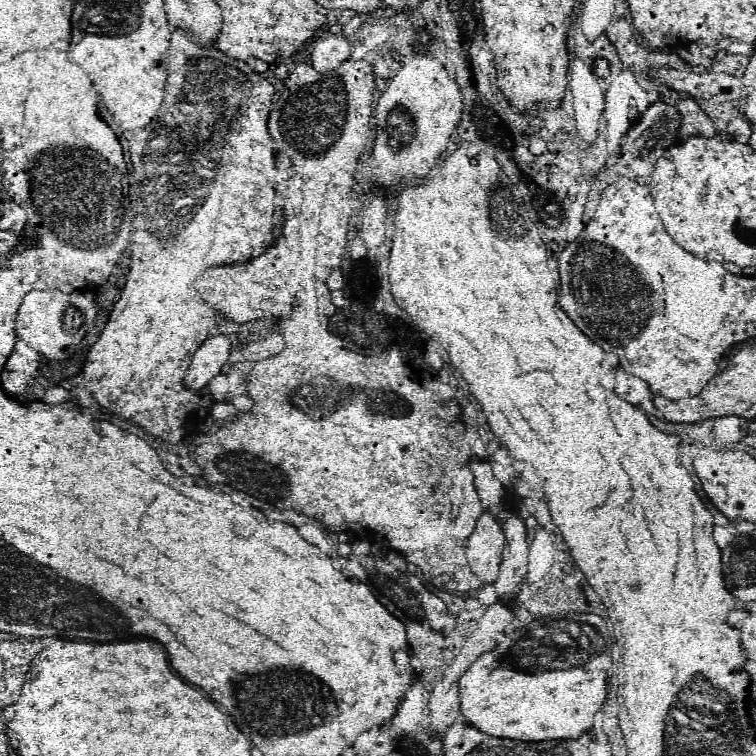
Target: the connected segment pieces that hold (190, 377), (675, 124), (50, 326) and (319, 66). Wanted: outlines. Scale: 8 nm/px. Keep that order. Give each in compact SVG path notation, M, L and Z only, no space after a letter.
M217 334L207 338L191 358L189 370L185 374L185 384L189 384L193 390L205 388L209 380L215 378L227 364L230 350L231 342L225 336Z
M655 102L651 104L643 114L639 114L625 138L623 138L623 148L621 148L621 156L617 158L617 162L613 166L609 166L601 176L597 176L589 188L589 198L587 198L587 204L585 204L585 216L583 216L583 222L587 224L593 216L595 216L595 208L597 208L597 198L601 194L601 190L615 182L619 176L627 176L631 180L637 180L639 184L649 184L649 176L653 176L653 168L657 166L657 160L661 158L661 154L665 152L665 148L669 148L671 144L675 144L675 138L677 138L677 130L679 130L679 112L675 106L667 104L667 102Z
M61 290L47 292L29 292L25 302L19 308L15 322L15 336L27 342L33 350L49 360L67 360L82 345L87 328L95 318L95 300L93 292L71 292L63 294Z
M341 36L317 39L313 43L310 56L317 72L327 72L327 70L337 68L341 62L349 58L349 44Z

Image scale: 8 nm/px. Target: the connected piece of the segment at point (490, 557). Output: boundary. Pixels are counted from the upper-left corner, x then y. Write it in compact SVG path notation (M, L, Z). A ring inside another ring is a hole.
M481 516L465 550L467 568L479 578L481 584L493 584L497 578L501 544L503 536L497 520L493 520L493 516Z

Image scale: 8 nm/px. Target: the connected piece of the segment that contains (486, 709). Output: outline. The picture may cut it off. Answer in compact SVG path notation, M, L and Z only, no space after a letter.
M567 614L565 618L535 618L529 626L521 626L493 648L493 652L483 652L459 680L459 712L467 726L473 726L493 738L521 740L521 742L547 742L547 740L577 740L585 730L591 728L595 712L603 706L607 698L607 666L611 664L611 636L607 632L607 624L597 614Z

